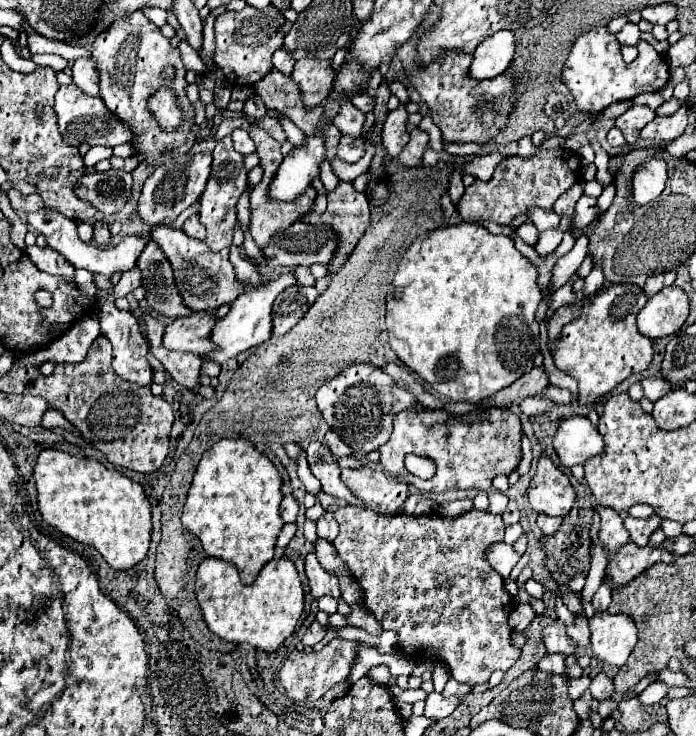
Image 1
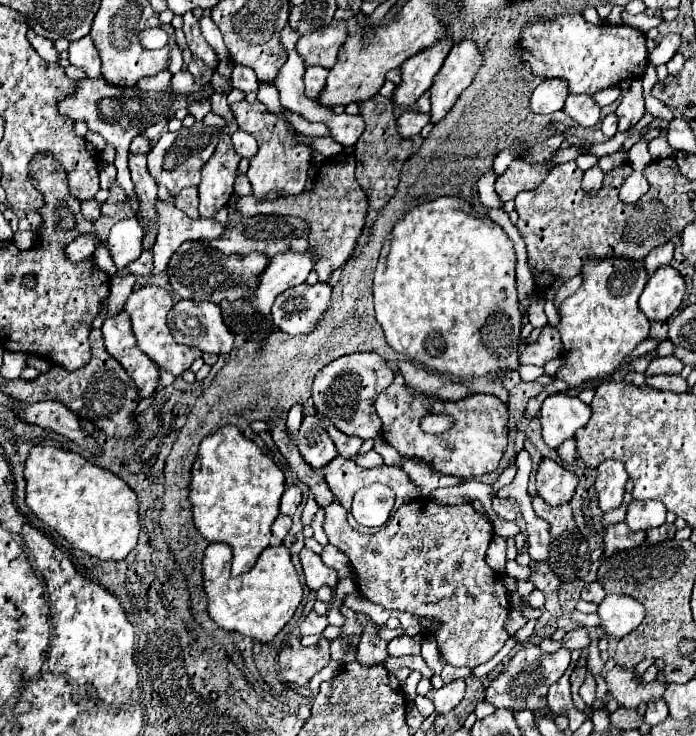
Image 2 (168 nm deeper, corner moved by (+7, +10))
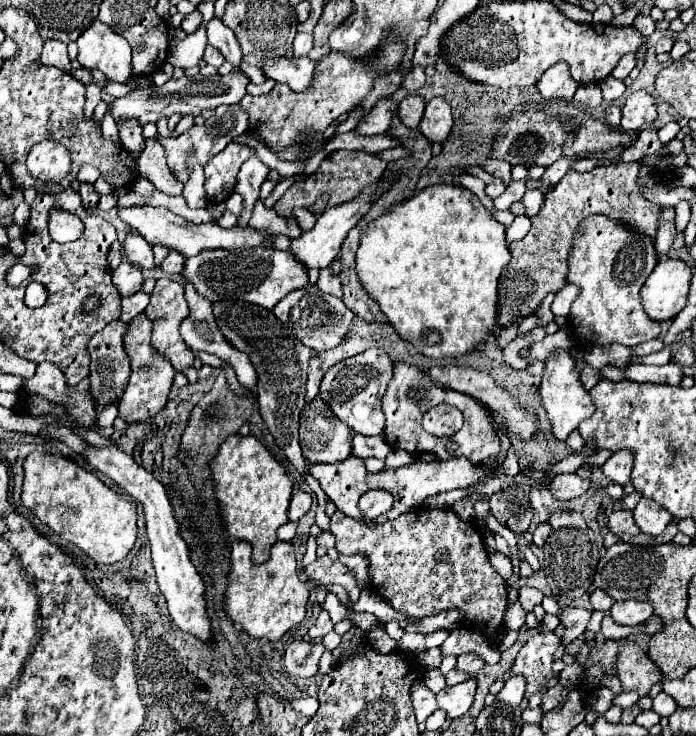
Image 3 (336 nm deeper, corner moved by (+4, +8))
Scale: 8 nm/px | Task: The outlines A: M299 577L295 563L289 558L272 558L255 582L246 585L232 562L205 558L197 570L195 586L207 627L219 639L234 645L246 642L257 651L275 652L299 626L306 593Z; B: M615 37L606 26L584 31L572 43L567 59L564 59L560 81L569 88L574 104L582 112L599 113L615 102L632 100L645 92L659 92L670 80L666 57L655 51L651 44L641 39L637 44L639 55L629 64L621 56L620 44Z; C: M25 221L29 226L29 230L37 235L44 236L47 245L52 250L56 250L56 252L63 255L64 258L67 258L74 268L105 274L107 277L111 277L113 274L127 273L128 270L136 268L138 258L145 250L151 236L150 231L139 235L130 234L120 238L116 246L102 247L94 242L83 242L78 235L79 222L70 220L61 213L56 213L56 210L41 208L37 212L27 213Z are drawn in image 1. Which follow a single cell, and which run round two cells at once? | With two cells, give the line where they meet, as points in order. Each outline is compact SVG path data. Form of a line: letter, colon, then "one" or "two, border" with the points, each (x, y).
A: one
B: one
C: one

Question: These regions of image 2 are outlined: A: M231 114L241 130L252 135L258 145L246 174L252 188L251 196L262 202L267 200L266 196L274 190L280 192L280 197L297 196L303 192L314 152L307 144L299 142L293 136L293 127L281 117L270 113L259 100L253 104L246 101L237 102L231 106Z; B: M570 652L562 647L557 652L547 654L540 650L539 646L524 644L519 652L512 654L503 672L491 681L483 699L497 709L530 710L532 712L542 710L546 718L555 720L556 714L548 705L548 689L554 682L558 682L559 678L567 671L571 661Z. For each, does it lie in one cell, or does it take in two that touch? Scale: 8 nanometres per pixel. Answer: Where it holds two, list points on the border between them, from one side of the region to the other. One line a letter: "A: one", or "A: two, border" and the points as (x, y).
A: one
B: one

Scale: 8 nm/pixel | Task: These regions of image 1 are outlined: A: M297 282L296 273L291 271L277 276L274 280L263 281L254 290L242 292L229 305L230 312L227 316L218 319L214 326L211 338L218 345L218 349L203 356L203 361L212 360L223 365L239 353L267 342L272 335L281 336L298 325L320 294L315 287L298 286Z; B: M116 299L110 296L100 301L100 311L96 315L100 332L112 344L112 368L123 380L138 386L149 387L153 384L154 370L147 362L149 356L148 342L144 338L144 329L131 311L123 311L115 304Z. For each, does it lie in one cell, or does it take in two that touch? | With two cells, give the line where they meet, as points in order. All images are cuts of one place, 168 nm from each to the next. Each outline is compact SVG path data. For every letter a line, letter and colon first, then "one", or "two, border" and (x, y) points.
A: two, border (296, 285), (291, 285), (273, 303), (271, 313), (272, 334)
B: one

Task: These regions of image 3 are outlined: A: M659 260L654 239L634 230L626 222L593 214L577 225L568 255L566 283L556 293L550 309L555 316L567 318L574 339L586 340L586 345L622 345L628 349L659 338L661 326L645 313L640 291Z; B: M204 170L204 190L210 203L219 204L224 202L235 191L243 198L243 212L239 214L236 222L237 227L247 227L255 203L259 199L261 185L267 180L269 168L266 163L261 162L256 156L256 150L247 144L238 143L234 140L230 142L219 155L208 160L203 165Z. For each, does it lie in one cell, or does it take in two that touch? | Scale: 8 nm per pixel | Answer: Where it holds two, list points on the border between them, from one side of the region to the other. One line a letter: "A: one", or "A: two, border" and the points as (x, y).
A: two, border (566, 283), (572, 283), (578, 290), (570, 305), (567, 317)
B: two, border (255, 155), (253, 154), (239, 167), (235, 176), (235, 190)

